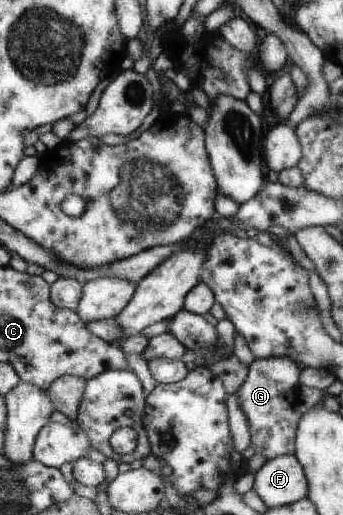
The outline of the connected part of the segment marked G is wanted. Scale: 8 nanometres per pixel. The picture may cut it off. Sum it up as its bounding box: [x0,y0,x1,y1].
[237,354,301,460]

